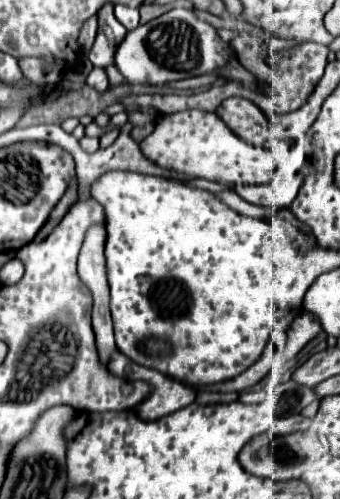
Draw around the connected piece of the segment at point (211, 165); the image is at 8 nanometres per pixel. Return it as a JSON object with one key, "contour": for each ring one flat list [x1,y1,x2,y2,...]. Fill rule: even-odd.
{"contour":[[190,109,158,119,156,129,140,143,144,155,160,167,204,177,230,187,230,183,270,183,272,153,262,147,238,147,240,139,216,115,200,109],[250,151,250,153,242,153]]}

